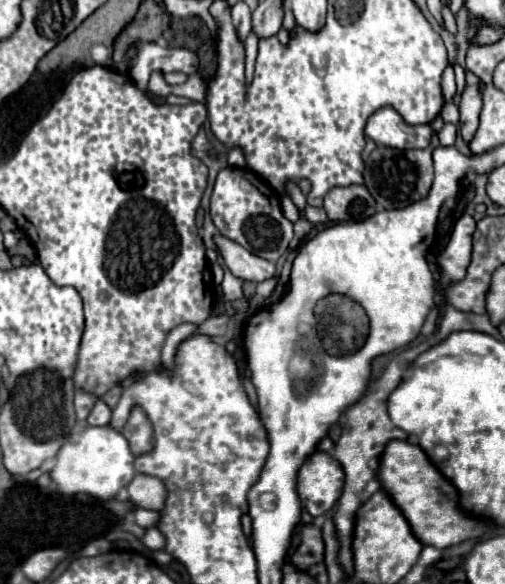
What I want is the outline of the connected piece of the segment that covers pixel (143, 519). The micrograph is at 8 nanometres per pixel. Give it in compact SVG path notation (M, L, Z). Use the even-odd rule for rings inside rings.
M134 508L132 516L134 516L134 522L136 522L138 526L142 526L142 528L150 528L150 526L156 526L156 522L158 522L158 512L154 512L154 510Z

